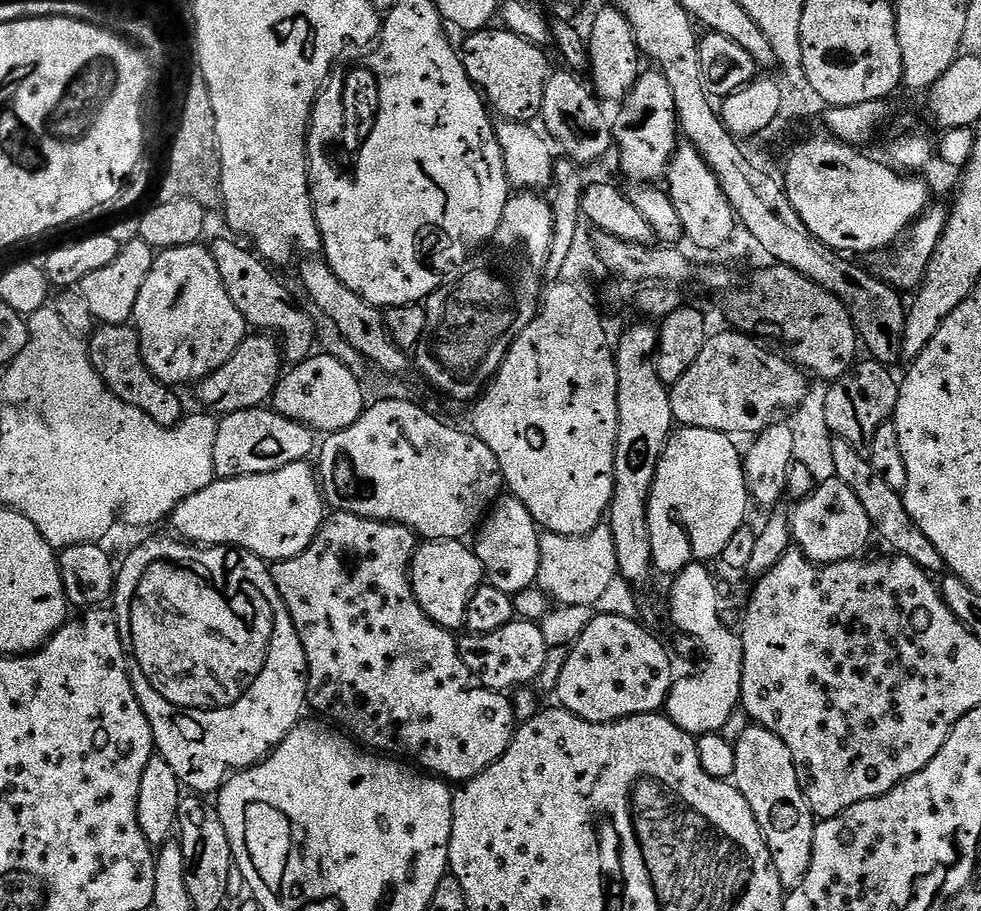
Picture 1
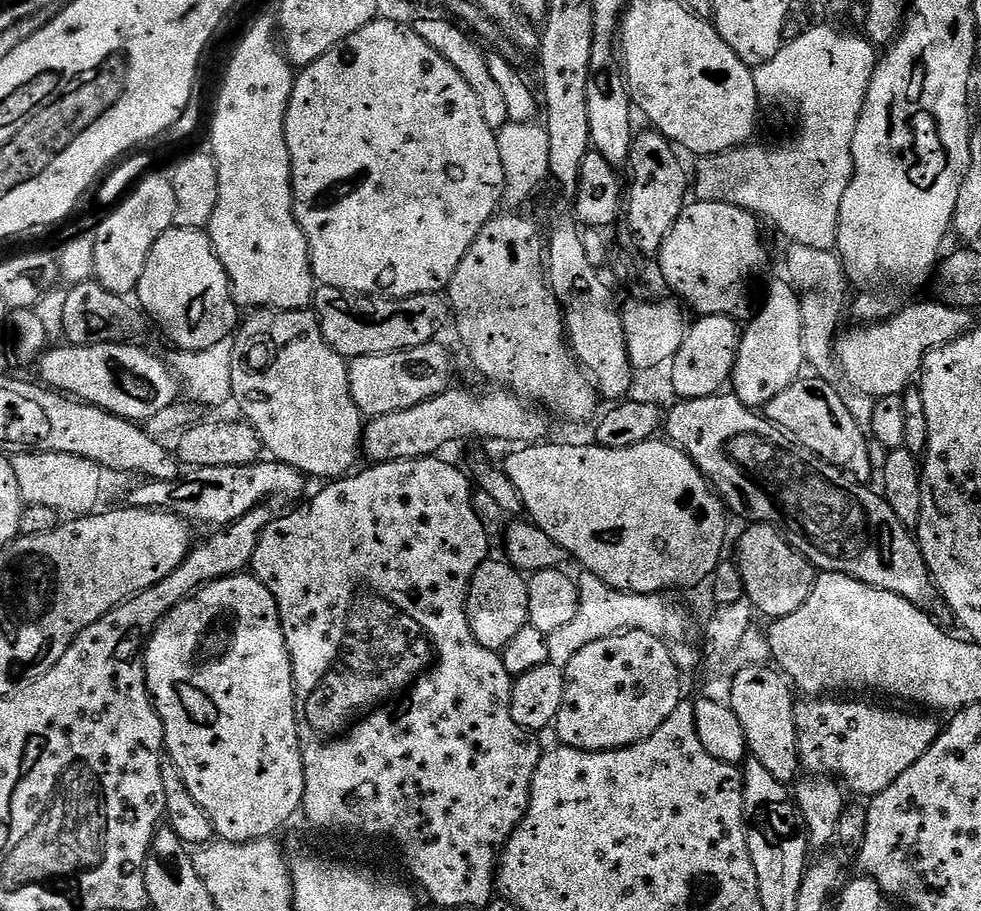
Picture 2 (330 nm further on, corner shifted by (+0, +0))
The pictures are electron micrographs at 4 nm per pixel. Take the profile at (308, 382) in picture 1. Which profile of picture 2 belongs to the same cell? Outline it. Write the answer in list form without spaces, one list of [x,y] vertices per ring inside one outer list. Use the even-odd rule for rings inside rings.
[[[440,342],[423,344],[405,352],[354,356],[348,365],[350,394],[364,418],[410,410],[435,396],[443,396],[452,380],[452,356]]]

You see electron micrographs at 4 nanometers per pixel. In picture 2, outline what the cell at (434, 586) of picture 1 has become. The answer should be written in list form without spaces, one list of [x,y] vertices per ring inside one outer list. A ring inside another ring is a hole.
[[[495,558],[485,560],[468,587],[470,630],[474,630],[474,638],[478,638],[486,650],[498,653],[503,653],[505,646],[514,642],[516,635],[528,625],[530,606],[529,581],[511,563],[503,562]]]

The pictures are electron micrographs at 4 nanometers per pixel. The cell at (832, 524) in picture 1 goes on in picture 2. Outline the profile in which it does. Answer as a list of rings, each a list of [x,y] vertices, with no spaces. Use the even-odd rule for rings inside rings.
[[[755,522],[747,526],[749,528],[740,536],[738,557],[746,599],[755,606],[761,617],[779,618],[794,614],[794,610],[798,610],[798,606],[802,606],[812,593],[818,575],[817,569],[813,568],[806,557],[797,552],[774,526]]]

